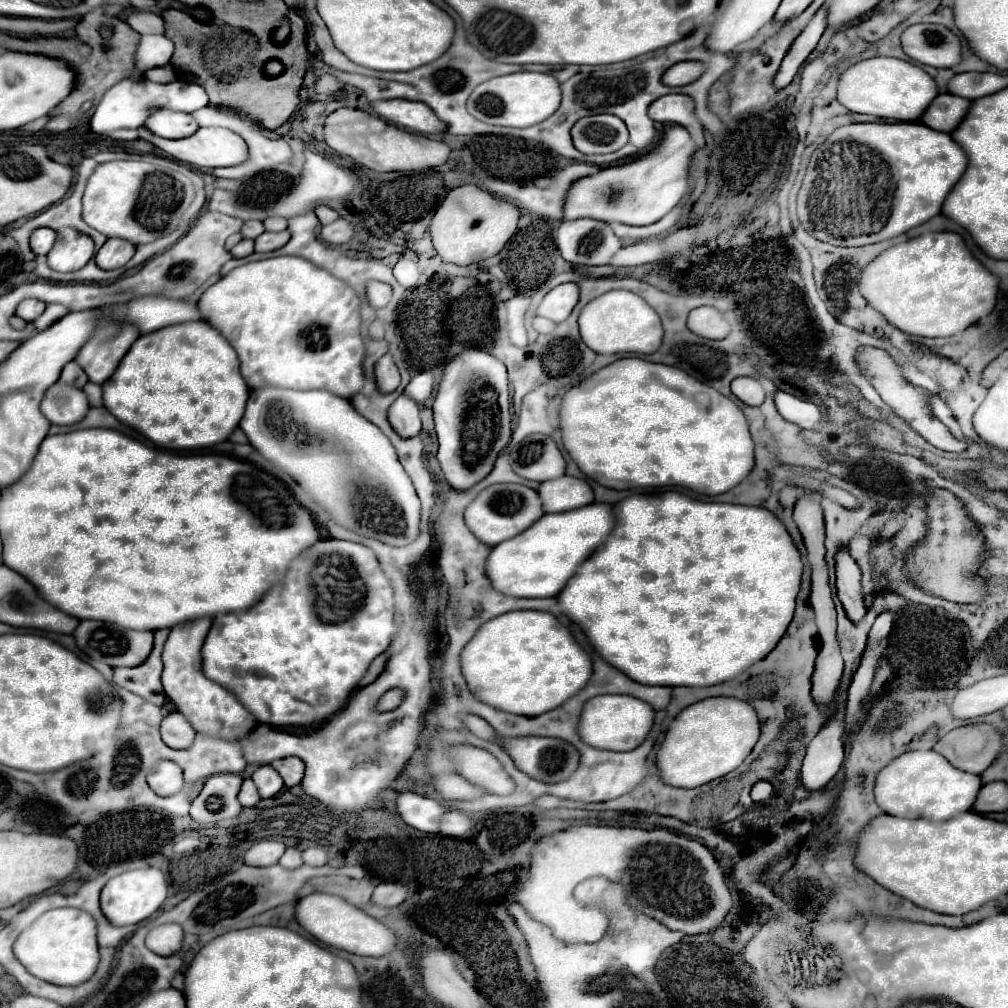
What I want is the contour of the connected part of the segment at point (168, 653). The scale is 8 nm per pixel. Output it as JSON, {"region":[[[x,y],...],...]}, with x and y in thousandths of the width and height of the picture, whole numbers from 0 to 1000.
{"region":[[[193,614],[189,618],[174,620],[168,628],[168,634],[162,644],[162,686],[172,695],[176,705],[186,711],[189,721],[199,729],[217,729],[217,733],[243,733],[253,725],[257,719],[255,713],[237,697],[237,693],[225,686],[223,682],[217,682],[217,678],[205,674],[201,670],[201,652],[199,642],[209,624],[209,614]]]}

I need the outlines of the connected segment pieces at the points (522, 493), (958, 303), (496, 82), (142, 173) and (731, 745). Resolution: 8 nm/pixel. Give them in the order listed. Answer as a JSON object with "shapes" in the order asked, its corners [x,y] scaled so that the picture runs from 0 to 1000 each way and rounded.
{"shapes":[[[[499,479],[499,481],[487,481],[483,485],[479,485],[473,495],[463,503],[461,513],[463,513],[463,523],[469,527],[469,531],[491,543],[493,539],[499,539],[503,535],[509,535],[511,531],[519,529],[523,523],[527,523],[527,519],[531,519],[533,515],[537,515],[541,511],[539,507],[539,499],[535,495],[535,489],[527,483],[521,481],[507,481],[507,479]]],[[[916,231],[864,259],[852,277],[852,287],[890,326],[912,334],[943,334],[983,311],[991,279],[965,255],[951,231]]],[[[507,72],[477,82],[463,100],[463,110],[485,124],[527,126],[547,116],[557,102],[557,84],[545,72]]],[[[108,160],[98,164],[94,172],[88,176],[88,182],[82,193],[82,219],[88,225],[102,231],[104,235],[126,237],[132,243],[142,243],[158,237],[162,233],[160,229],[144,227],[132,213],[144,176],[156,168],[158,168],[156,164],[140,162],[140,160]]],[[[705,691],[678,703],[666,717],[652,745],[656,773],[668,781],[693,781],[729,765],[747,745],[755,729],[755,715],[745,697],[729,691]]]]}

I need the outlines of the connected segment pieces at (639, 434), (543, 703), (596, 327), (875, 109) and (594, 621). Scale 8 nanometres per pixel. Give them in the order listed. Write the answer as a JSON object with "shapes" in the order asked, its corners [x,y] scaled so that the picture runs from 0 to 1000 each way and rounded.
{"shapes":[[[[634,354],[614,356],[614,358],[594,366],[592,370],[588,370],[578,380],[570,382],[566,388],[563,388],[559,394],[559,400],[557,400],[557,428],[559,428],[561,445],[564,447],[566,455],[574,461],[574,465],[582,473],[586,473],[588,477],[594,477],[598,483],[604,483],[604,485],[662,483],[664,481],[664,483],[682,483],[695,491],[713,491],[713,489],[721,489],[723,485],[733,481],[745,469],[745,463],[749,459],[749,439],[747,439],[745,428],[741,424],[741,414],[737,412],[737,408],[731,404],[729,398],[715,392],[701,380],[695,380],[689,374],[682,372],[678,366],[672,366],[666,362],[656,362],[656,360],[646,360],[646,358],[640,358]]],[[[507,606],[483,616],[459,644],[459,670],[475,695],[503,707],[531,711],[559,699],[586,674],[586,650],[543,606]]],[[[604,289],[588,299],[584,299],[574,313],[576,336],[590,350],[636,350],[644,352],[656,344],[658,322],[648,305],[644,305],[634,293],[626,289]]],[[[866,57],[842,66],[834,78],[830,88],[830,98],[846,112],[860,112],[874,118],[888,118],[888,120],[912,120],[912,114],[920,110],[920,102],[932,94],[928,78],[918,72],[914,66],[884,59],[884,57]]],[[[658,487],[654,491],[626,491],[610,501],[612,523],[598,541],[576,561],[570,572],[564,574],[561,584],[555,588],[555,598],[559,606],[580,624],[582,634],[590,642],[596,652],[606,658],[610,664],[624,670],[628,676],[638,680],[662,680],[662,682],[703,682],[719,678],[737,666],[741,666],[747,658],[759,654],[775,632],[781,628],[783,618],[787,616],[791,590],[795,586],[795,572],[797,572],[797,557],[795,549],[789,543],[783,527],[769,515],[765,507],[759,503],[741,503],[741,501],[723,501],[723,499],[699,499],[686,495],[674,487]]]]}

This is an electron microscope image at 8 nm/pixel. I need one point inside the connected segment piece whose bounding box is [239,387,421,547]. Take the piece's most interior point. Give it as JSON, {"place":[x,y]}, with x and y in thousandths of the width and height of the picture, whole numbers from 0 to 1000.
{"place":[340,457]}

